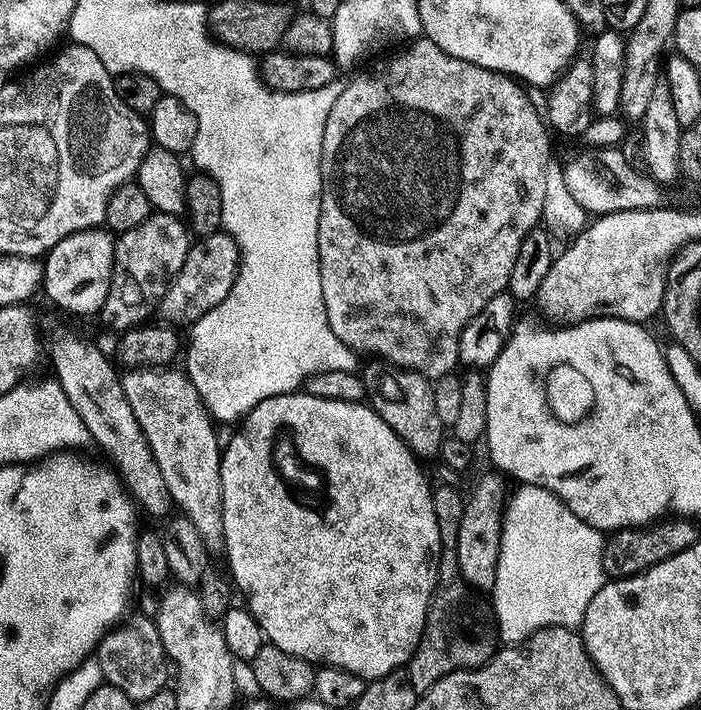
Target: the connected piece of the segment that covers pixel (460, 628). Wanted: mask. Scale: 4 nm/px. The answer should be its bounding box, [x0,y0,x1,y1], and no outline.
[406,484,502,694]

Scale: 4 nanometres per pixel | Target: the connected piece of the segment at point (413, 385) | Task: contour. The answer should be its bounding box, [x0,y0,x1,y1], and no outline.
[362,362,446,461]

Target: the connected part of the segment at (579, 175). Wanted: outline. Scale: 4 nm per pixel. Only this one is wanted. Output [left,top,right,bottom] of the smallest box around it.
[565,147,661,214]

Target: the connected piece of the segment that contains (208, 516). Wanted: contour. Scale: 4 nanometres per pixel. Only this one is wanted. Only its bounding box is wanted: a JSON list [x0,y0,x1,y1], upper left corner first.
[121,368,224,553]

